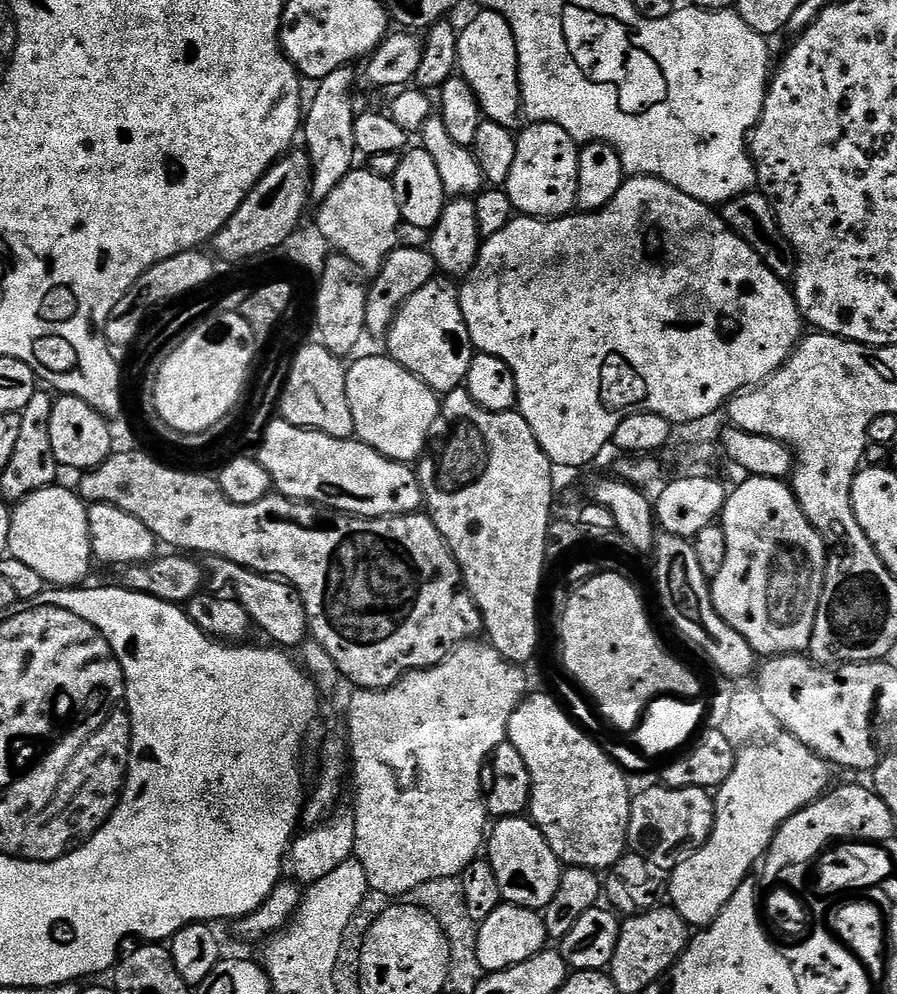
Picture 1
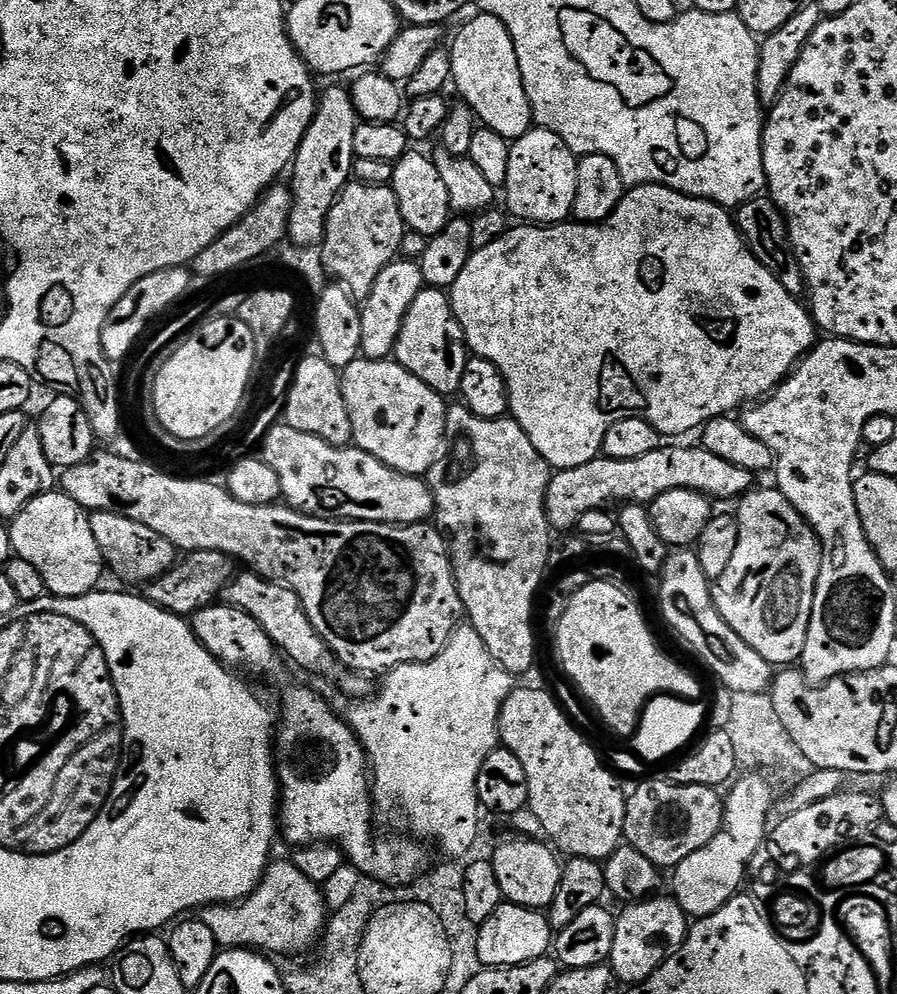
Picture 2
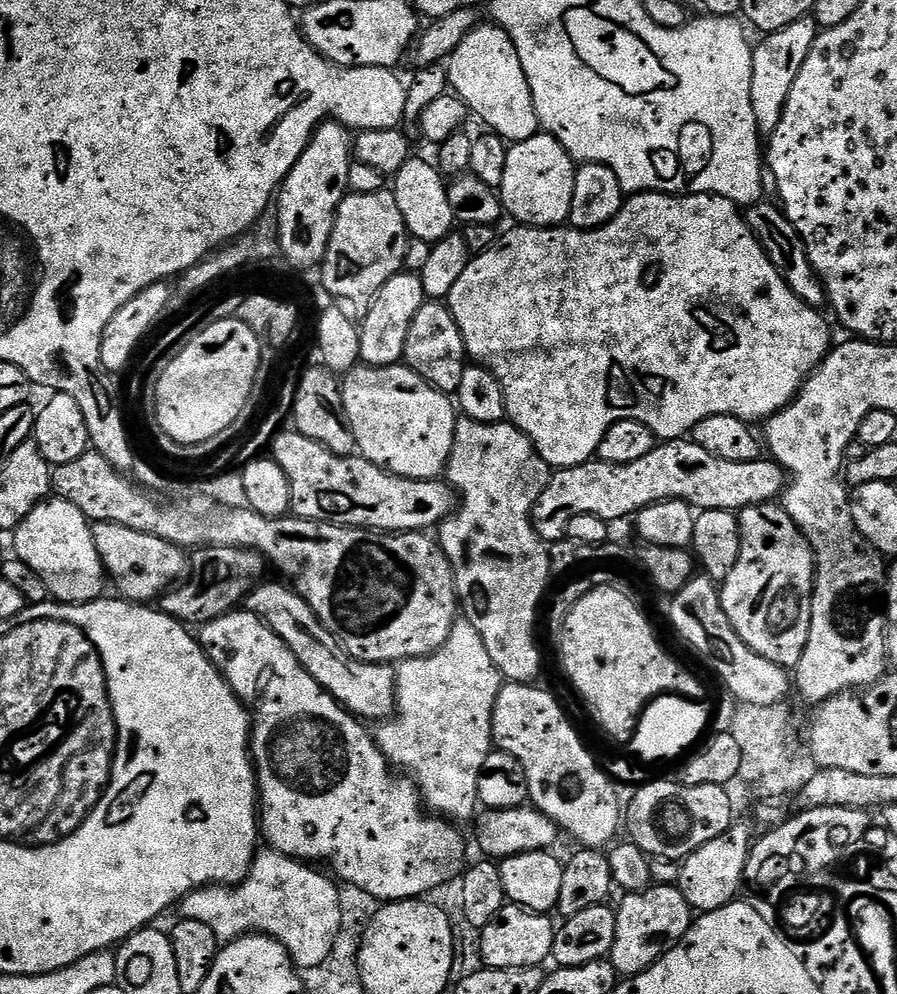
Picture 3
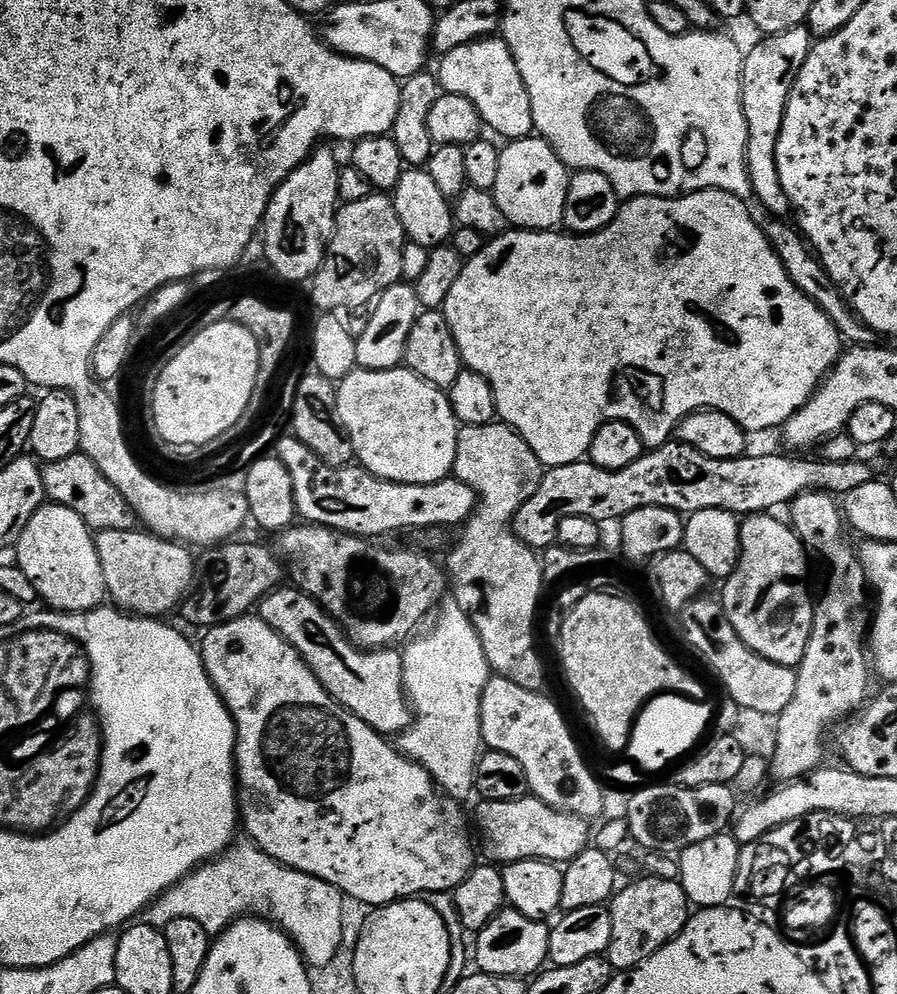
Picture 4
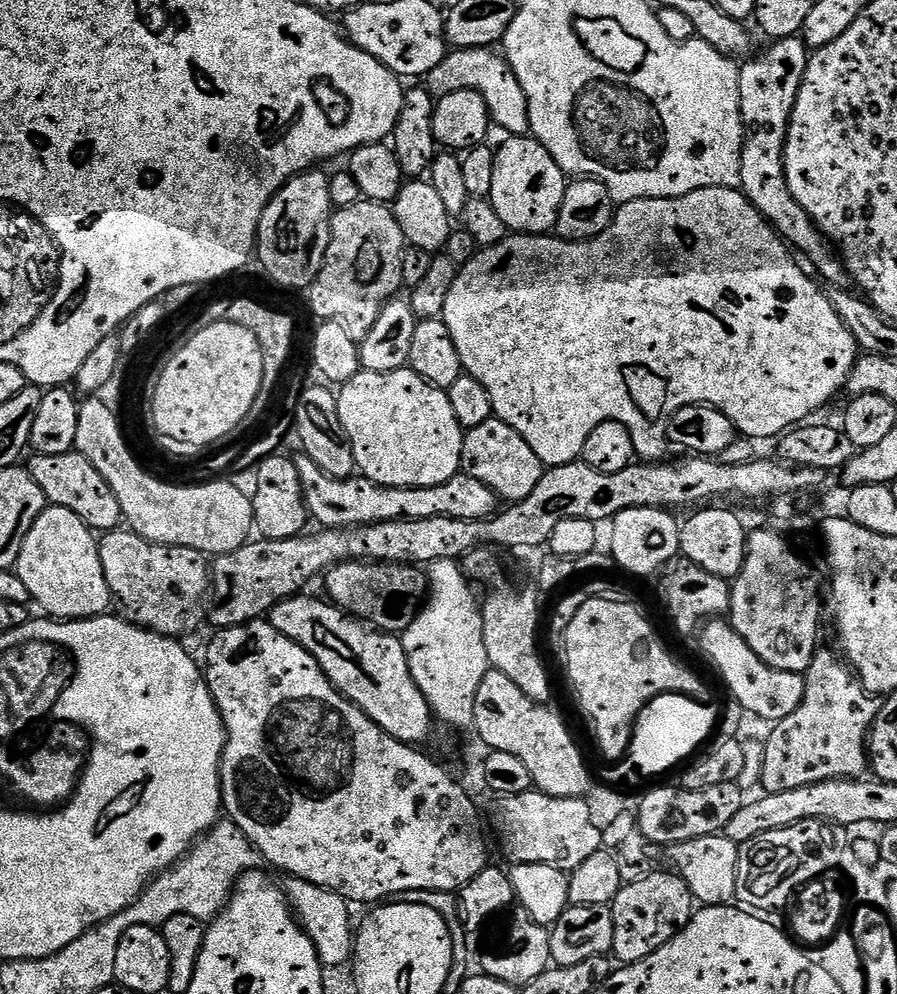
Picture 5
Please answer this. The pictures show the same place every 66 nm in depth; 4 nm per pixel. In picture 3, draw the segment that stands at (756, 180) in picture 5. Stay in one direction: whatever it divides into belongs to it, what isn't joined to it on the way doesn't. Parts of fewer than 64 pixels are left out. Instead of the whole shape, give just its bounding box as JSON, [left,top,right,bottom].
[750,14,817,134]

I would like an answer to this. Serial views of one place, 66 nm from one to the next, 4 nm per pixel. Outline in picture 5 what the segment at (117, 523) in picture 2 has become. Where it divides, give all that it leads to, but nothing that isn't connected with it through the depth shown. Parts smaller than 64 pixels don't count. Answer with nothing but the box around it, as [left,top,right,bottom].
[98,530,210,637]

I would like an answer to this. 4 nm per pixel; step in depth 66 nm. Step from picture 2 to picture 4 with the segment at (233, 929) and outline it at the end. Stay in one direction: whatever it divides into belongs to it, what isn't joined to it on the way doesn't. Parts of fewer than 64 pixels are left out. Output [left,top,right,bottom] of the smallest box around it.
[142,838,344,969]

